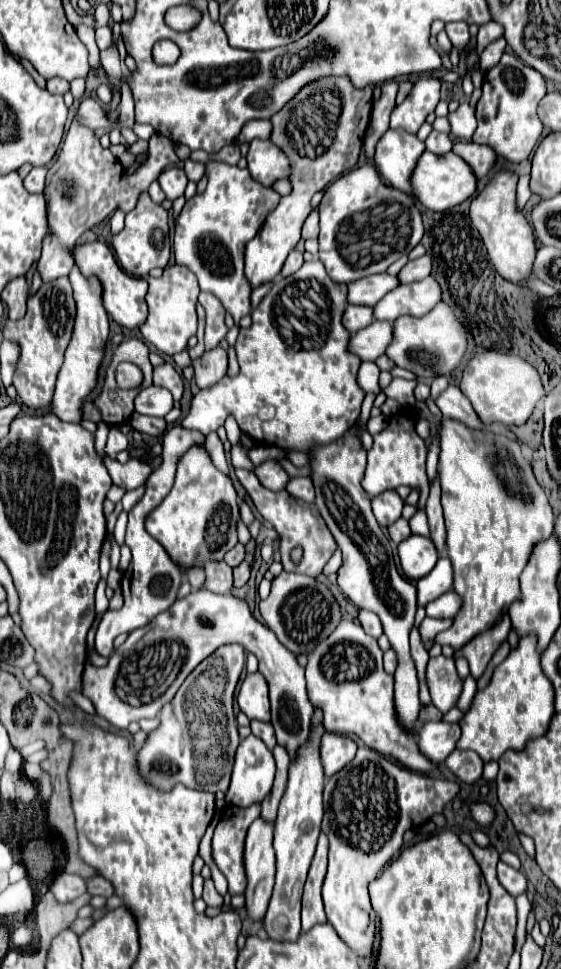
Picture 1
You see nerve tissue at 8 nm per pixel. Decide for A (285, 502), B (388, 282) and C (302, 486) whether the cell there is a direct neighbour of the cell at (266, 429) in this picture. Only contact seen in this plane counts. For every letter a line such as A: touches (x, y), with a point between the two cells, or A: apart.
A: apart
B: touches (347, 294)
C: apart

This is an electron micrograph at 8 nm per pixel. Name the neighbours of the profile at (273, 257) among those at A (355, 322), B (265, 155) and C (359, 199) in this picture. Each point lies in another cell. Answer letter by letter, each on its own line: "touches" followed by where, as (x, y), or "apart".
A: apart
B: touches (286, 154)
C: touches (339, 176)

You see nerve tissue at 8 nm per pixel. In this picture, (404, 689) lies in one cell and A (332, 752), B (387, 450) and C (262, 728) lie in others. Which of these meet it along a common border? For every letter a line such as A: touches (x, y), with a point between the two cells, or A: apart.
A: apart
B: touches (363, 476)
C: apart

